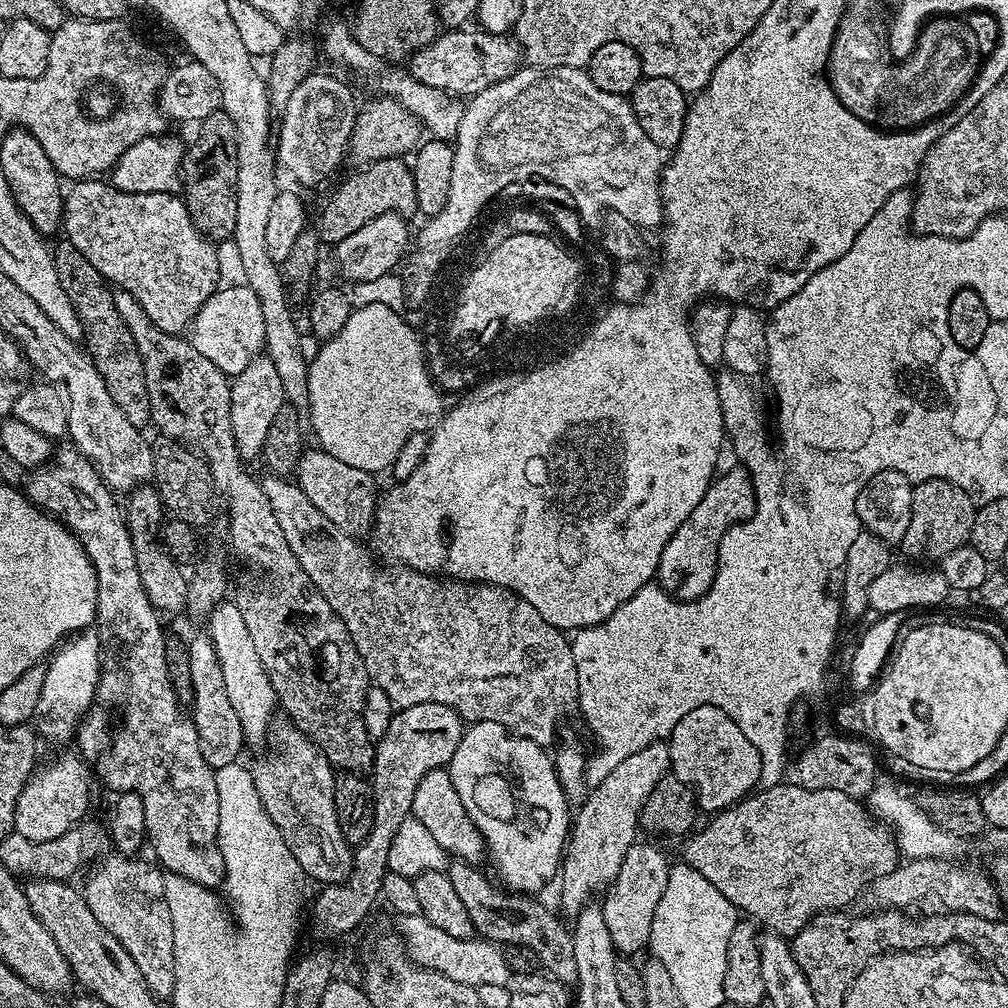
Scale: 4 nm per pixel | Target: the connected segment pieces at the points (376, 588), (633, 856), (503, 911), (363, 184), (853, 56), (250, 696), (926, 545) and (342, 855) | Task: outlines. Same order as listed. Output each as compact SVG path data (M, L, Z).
M275 474L265 477L264 493L270 498L274 518L278 518L290 550L294 550L294 558L298 558L302 570L310 576L314 588L330 602L337 621L346 626L366 662L369 681L388 692L397 709L434 702L452 708L465 722L498 722L535 744L548 746L557 739L556 724L562 723L564 716L572 711L575 713L580 703L572 645L561 629L550 626L526 598L495 584L453 580L411 570L400 570L393 580L379 576L375 566L360 553L357 541L334 526L296 482Z
M637 842L622 858L622 870L618 870L616 879L612 881L602 901L606 930L610 930L612 947L620 954L632 954L640 947L648 944L648 935L654 922L654 910L658 910L658 902L662 898L665 886L668 885L667 860L652 844Z
M463 862L449 863L446 869L450 883L454 885L462 906L466 906L466 914L470 914L470 922L477 933L497 946L530 946L530 950L538 954L540 967L548 976L565 986L575 985L578 962L574 958L573 933L569 927L567 930L559 918L546 905L539 904L536 898L505 890L496 882L491 884L480 870L479 867Z
M403 159L374 160L371 164L361 167L361 172L348 176L332 192L332 197L324 204L320 212L320 228L318 236L325 245L335 246L342 238L350 238L354 230L366 226L374 218L391 212L408 214L416 208L414 194L414 178L411 167Z
M952 14L929 19L921 29L917 46L907 61L897 61L894 56L884 60L884 72L880 72L880 64L876 64L876 60L864 60L864 52L892 52L892 47L868 48L868 44L864 44L864 28L838 26L831 44L831 53L828 55L826 73L835 96L846 110L850 110L860 121L881 130L911 130L930 120L939 119L944 113L951 111L953 105L965 95L976 80L984 60L984 49L982 50L977 32L962 20L964 19Z
M221 602L206 618L206 634L218 654L218 666L222 666L222 682L226 682L226 694L230 698L230 706L234 706L234 714L238 714L245 741L249 745L260 744L264 739L267 741L270 736L268 723L272 715L278 712L278 701L274 686L270 686L270 678L266 678L262 658L258 658L254 651L254 642L246 630L241 611L234 603Z
M922 480L913 487L914 506L910 510L910 526L900 540L902 550L912 562L940 562L952 550L967 545L972 539L977 501L966 490L945 480Z
M284 722L280 729L275 729L270 745L273 746L272 756L260 760L256 765L251 765L250 771L254 778L254 786L258 798L262 798L262 806L278 826L282 838L286 838L286 846L290 846L290 854L298 858L298 866L305 877L317 880L317 885L343 884L352 872L353 845L342 838L342 829L338 826L338 810L334 810L334 786L336 785L337 773L332 764L314 746L303 732L292 727L291 723Z

